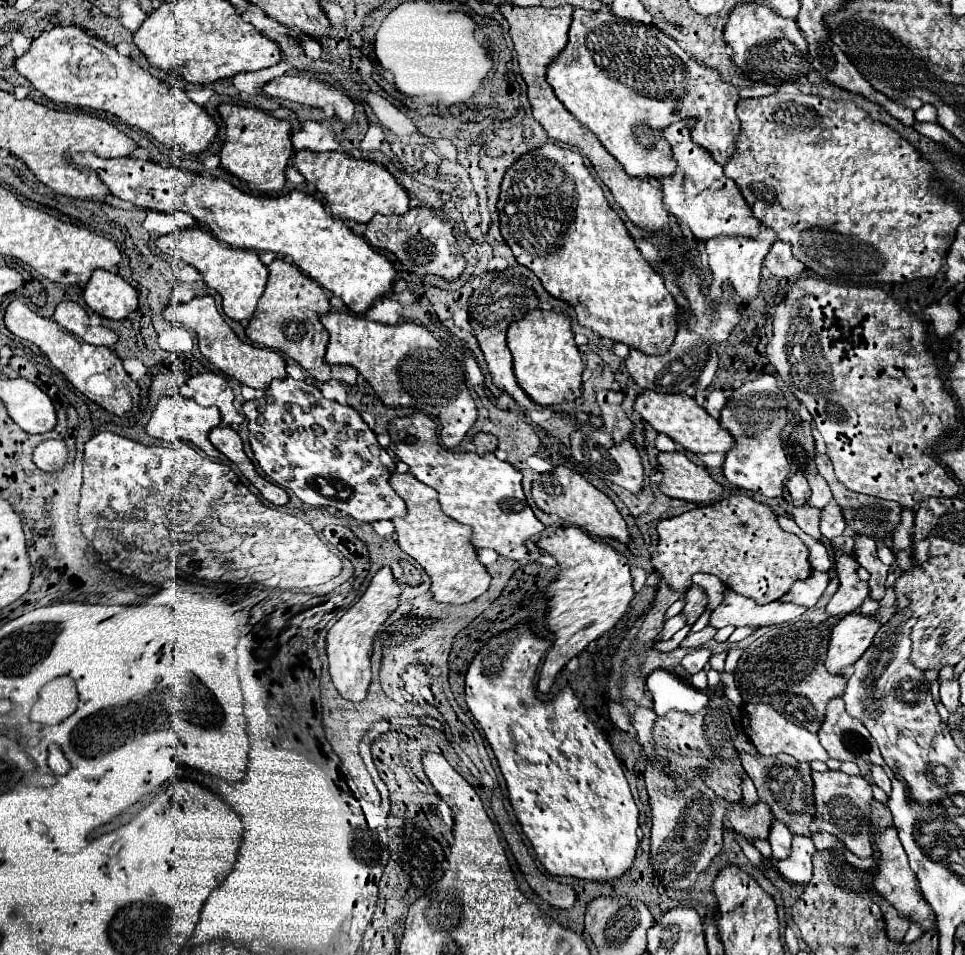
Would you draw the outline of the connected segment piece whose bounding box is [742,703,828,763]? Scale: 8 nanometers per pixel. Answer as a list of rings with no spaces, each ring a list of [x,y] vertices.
[[[746,703],[742,707],[742,727],[744,727],[744,733],[748,735],[748,739],[758,747],[758,751],[762,755],[788,753],[788,755],[796,757],[798,761],[808,761],[808,763],[814,761],[814,759],[828,761],[828,753],[820,745],[816,733],[810,733],[804,727],[798,727],[798,725],[790,723],[788,719],[784,719],[784,715],[780,715],[770,705],[752,705],[752,703]]]

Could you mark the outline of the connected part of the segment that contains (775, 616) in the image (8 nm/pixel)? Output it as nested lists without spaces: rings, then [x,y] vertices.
[[[726,589],[722,603],[710,614],[709,625],[717,630],[729,625],[735,628],[760,629],[798,619],[804,611],[806,607],[788,601],[772,601],[768,605],[756,605],[752,599],[736,595],[734,591]]]

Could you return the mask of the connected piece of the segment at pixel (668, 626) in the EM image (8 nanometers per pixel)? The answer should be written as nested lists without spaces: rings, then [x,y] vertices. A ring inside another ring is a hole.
[[[678,615],[678,617],[668,619],[668,621],[664,623],[664,627],[662,627],[662,633],[660,633],[662,641],[668,641],[668,639],[670,639],[676,631],[680,631],[684,625],[686,625],[686,617],[684,617],[684,615]]]

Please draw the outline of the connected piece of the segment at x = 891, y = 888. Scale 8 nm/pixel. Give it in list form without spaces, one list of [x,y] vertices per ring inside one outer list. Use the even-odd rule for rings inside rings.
[[[886,829],[880,835],[876,835],[876,847],[880,849],[880,859],[878,859],[878,871],[872,877],[872,889],[876,889],[882,897],[886,897],[898,911],[900,915],[912,915],[914,923],[920,923],[924,931],[932,929],[932,919],[934,919],[934,911],[928,907],[928,903],[924,903],[920,889],[918,889],[918,879],[914,875],[914,871],[908,865],[908,857],[902,849],[902,843],[896,835],[894,829]]]

